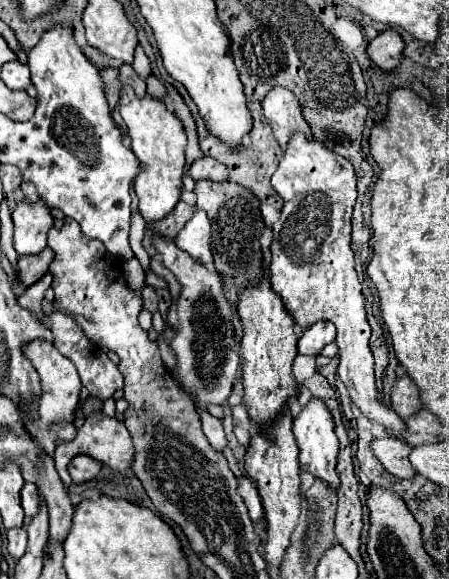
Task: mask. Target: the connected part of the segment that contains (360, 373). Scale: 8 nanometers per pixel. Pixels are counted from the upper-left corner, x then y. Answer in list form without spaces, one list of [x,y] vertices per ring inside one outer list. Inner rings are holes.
[[[301,133],[293,135],[289,141],[289,147],[277,167],[277,171],[271,177],[273,189],[283,197],[285,205],[281,211],[279,221],[273,225],[273,241],[271,241],[271,289],[283,299],[283,305],[287,311],[293,315],[295,323],[301,327],[309,327],[317,321],[331,321],[337,327],[337,347],[339,347],[339,377],[349,389],[351,401],[363,411],[363,415],[387,427],[395,437],[403,431],[403,421],[401,417],[383,407],[377,401],[377,391],[375,391],[375,375],[373,375],[373,355],[369,349],[369,321],[367,321],[367,311],[365,311],[365,295],[361,293],[361,283],[355,273],[355,259],[351,251],[351,213],[353,205],[357,199],[357,177],[353,171],[353,165],[345,159],[339,157],[337,153],[325,149],[319,141],[307,141]]]

